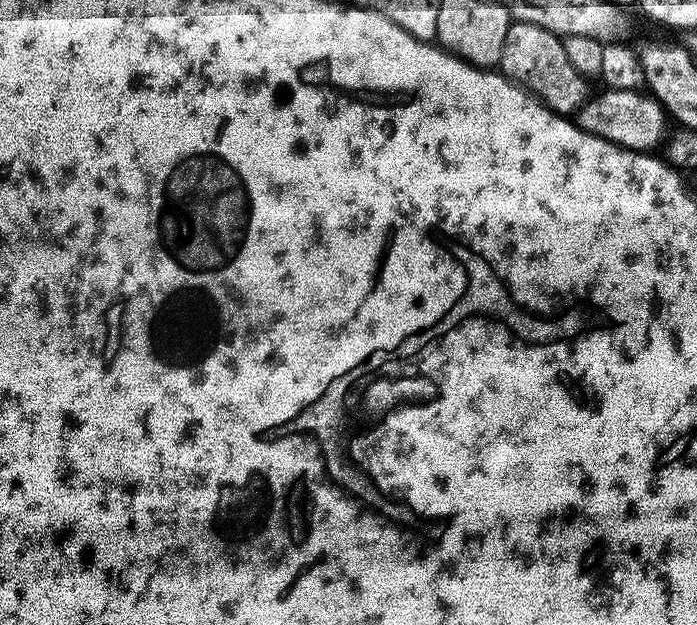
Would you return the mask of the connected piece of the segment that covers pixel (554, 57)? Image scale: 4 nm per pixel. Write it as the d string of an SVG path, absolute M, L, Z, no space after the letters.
M513 22L510 30L506 30L506 43L502 45L498 68L513 84L531 92L547 108L559 112L561 116L571 117L590 99L589 81L578 70L574 70L570 58L566 58L563 39L550 30L542 30L542 26Z

